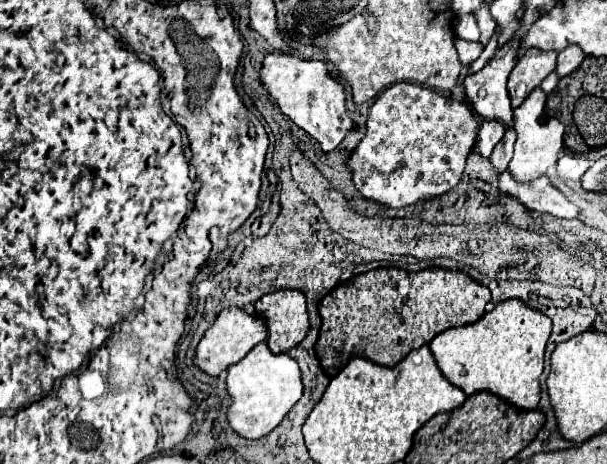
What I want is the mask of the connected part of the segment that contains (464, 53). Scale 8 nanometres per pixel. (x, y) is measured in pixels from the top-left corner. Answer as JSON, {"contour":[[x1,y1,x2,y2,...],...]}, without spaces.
{"contour":[[454,37,454,47,456,47,456,51,458,51,458,59,460,59,462,65,470,65,472,61,476,61,478,55,482,53,482,49,484,49,482,43,478,43,478,41,476,41,476,43,464,41,464,39,460,39,460,37]]}

